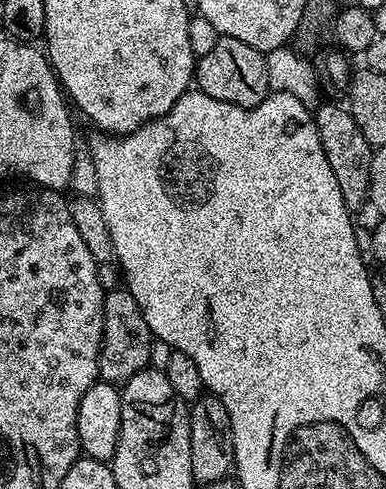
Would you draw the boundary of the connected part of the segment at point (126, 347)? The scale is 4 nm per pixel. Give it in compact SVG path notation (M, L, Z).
M107 291L103 294L102 300L104 329L98 354L98 378L103 383L125 385L132 377L136 377L136 373L150 367L150 354L156 340L148 329L148 321L144 321L144 313L140 313L140 305L136 305L136 297L132 297L130 291Z

